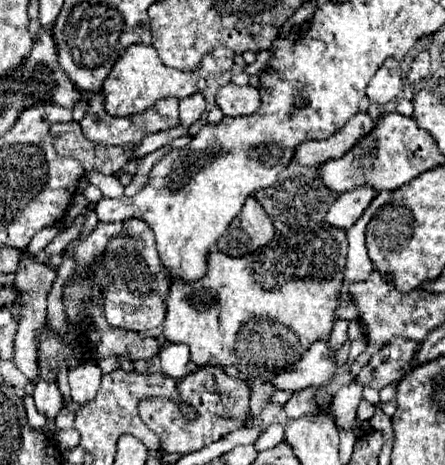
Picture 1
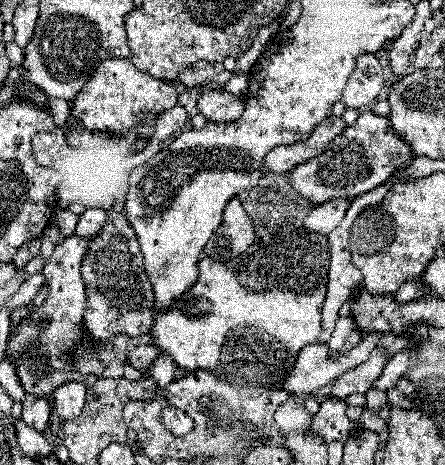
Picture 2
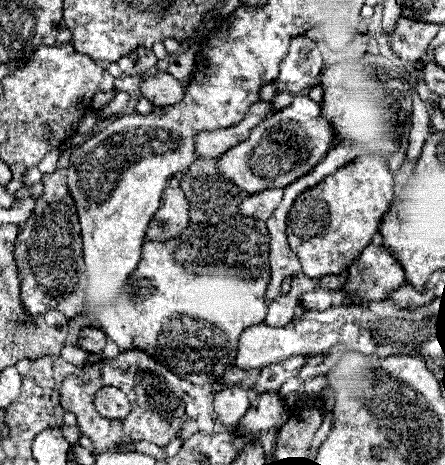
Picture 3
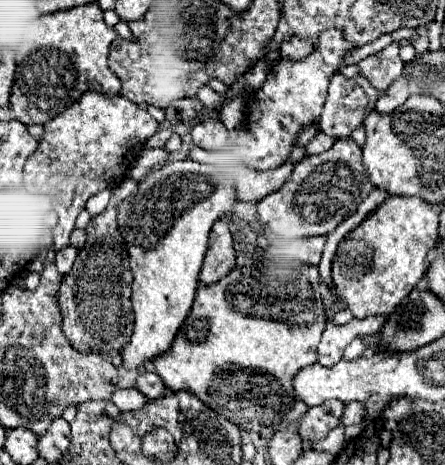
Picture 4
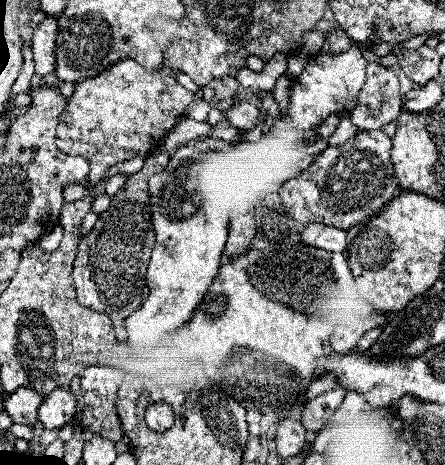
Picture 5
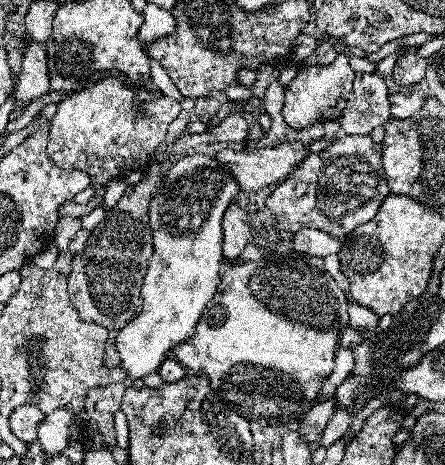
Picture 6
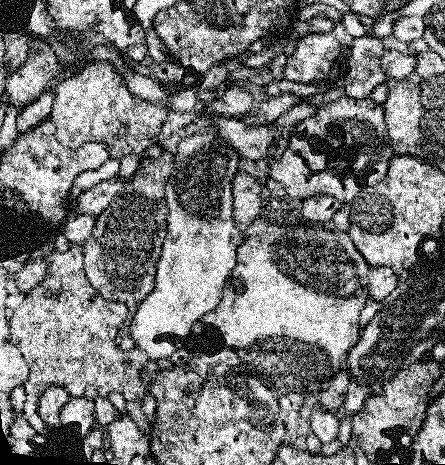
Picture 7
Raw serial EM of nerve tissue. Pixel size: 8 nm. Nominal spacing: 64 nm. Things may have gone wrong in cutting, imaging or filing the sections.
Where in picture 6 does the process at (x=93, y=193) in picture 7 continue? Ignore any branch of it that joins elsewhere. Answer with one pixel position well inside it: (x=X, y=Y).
(x=93, y=219)

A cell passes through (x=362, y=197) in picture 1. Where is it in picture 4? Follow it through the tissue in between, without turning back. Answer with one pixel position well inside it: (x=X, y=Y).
(x=309, y=251)

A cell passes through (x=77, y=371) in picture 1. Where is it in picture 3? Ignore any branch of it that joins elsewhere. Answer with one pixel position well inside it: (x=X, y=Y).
(x=5, y=389)

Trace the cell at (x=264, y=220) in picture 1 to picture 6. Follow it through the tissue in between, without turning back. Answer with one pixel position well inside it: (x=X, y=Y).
(x=237, y=223)

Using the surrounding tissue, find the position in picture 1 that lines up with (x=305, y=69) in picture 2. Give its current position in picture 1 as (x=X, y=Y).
(x=328, y=64)

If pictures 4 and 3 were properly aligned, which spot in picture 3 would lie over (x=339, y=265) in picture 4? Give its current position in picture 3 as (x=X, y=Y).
(x=291, y=223)

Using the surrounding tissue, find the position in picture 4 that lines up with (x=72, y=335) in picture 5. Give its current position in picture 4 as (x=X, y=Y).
(x=61, y=372)

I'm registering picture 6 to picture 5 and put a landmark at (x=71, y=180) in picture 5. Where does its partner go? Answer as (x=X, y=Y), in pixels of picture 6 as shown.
(x=64, y=197)

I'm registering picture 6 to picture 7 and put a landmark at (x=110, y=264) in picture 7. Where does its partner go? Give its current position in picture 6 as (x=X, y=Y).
(x=95, y=285)

